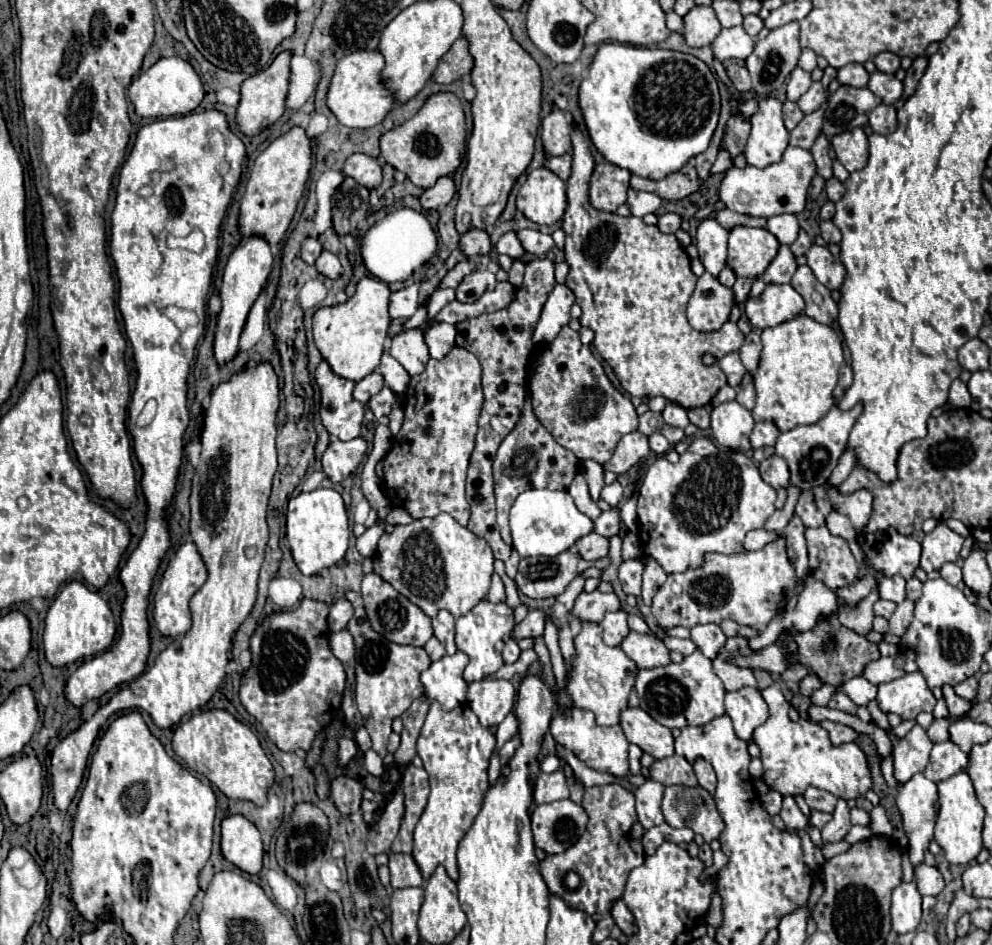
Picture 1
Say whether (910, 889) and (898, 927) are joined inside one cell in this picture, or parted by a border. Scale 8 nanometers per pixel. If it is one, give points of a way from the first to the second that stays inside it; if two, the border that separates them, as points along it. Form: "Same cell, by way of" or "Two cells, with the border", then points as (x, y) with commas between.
Same cell, by way of (901, 924)

